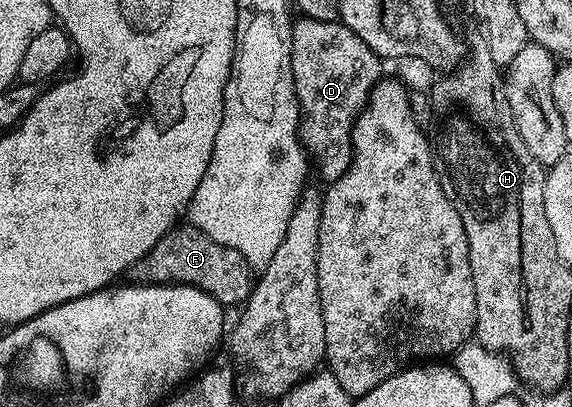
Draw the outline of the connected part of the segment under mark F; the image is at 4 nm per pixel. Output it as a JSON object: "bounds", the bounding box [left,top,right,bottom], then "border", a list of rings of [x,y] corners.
{"bounds":[131,224,254,307],"border":[[[191,224],[173,226],[142,260],[132,265],[131,277],[140,284],[175,284],[178,286],[196,286],[202,292],[214,296],[221,306],[239,307],[248,301],[254,285],[254,267],[245,260],[242,252],[218,244],[209,234],[203,234]]]}

